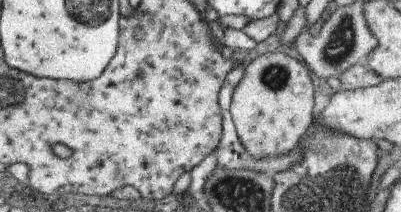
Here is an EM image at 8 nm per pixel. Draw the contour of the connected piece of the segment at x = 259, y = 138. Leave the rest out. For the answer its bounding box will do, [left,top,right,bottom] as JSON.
[230,54,313,160]

